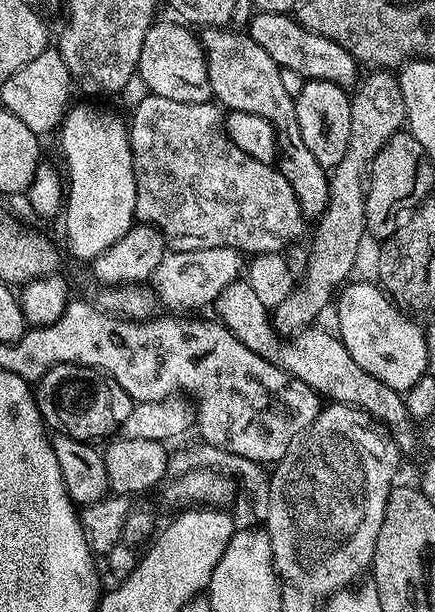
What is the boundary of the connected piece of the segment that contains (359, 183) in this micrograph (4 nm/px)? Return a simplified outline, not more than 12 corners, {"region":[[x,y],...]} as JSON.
{"region":[[372,71],[351,94],[350,143],[328,179],[304,278],[274,310],[299,334],[353,276],[368,228],[366,178],[406,121]]}

